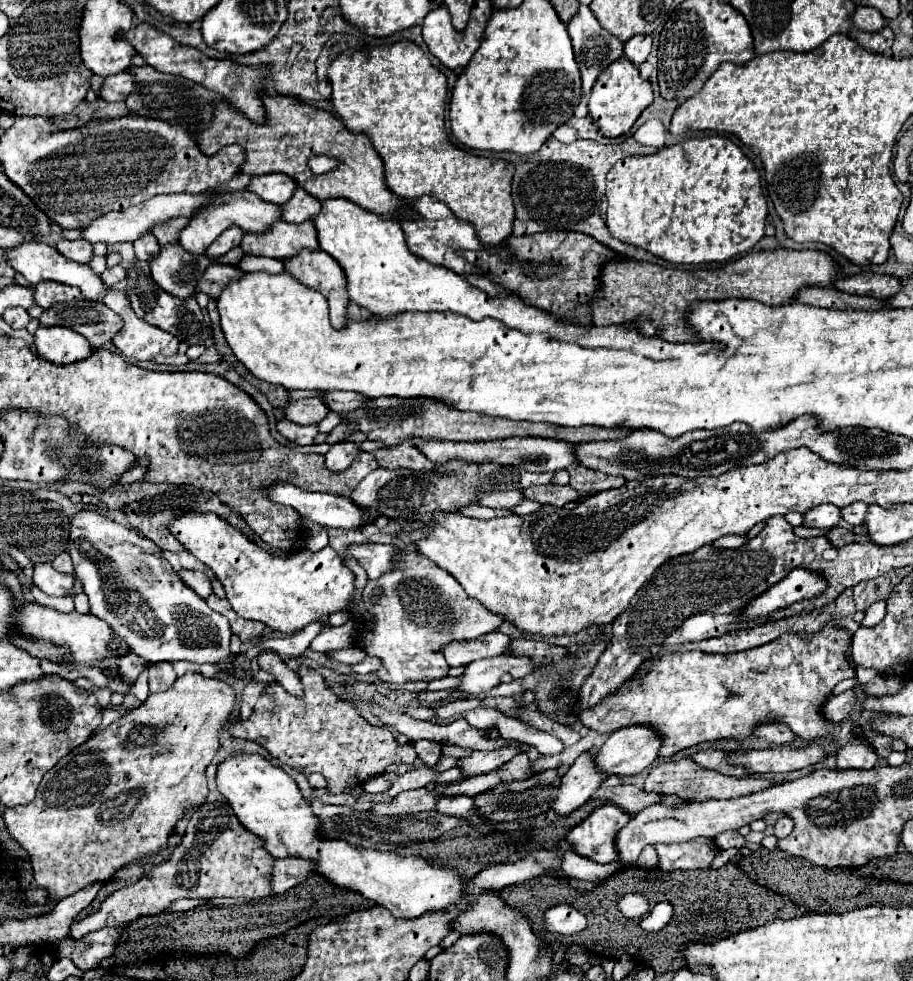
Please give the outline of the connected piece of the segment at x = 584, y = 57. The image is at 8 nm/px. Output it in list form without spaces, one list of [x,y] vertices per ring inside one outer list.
[[[580,6],[568,22],[568,34],[574,44],[574,56],[582,76],[582,92],[588,94],[602,70],[622,56],[624,44],[598,24],[588,6]]]

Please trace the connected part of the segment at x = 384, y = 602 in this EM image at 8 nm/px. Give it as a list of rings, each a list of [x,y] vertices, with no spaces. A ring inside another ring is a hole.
[[[398,548],[392,568],[386,574],[378,580],[368,580],[362,602],[374,622],[366,622],[358,630],[358,648],[368,656],[382,660],[376,676],[388,684],[446,678],[448,662],[442,654],[446,644],[476,640],[504,624],[500,614],[470,598],[452,574],[438,568],[420,552],[408,548]]]

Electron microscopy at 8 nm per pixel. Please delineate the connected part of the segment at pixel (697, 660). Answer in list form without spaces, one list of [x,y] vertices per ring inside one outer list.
[[[826,624],[818,634],[782,634],[770,644],[734,652],[734,654],[708,654],[708,652],[672,652],[654,660],[650,666],[638,670],[636,676],[628,678],[620,688],[616,688],[606,700],[594,708],[584,708],[578,712],[578,720],[598,734],[612,734],[614,730],[626,726],[650,726],[662,740],[660,756],[672,756],[688,746],[700,742],[712,742],[720,738],[746,740],[754,734],[754,726],[762,722],[784,722],[794,734],[806,734],[806,740],[812,740],[812,734],[834,732],[842,742],[836,764],[840,770],[848,768],[874,768],[878,756],[874,750],[864,744],[860,738],[854,738],[854,726],[848,722],[830,724],[822,718],[820,706],[832,692],[838,682],[854,678],[854,666],[848,662],[846,652],[850,644],[850,632],[840,630],[832,624]]]

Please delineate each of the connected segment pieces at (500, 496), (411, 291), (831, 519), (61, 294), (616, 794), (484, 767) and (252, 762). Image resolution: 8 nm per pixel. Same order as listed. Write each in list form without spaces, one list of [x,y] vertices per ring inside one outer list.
[[[508,490],[508,492],[480,492],[478,504],[488,506],[488,508],[512,508],[520,500],[524,500],[520,490]]]
[[[322,200],[322,210],[312,218],[316,232],[318,232],[318,246],[326,250],[332,258],[338,260],[346,274],[346,290],[350,300],[358,306],[366,308],[370,314],[398,314],[404,310],[414,312],[456,312],[470,320],[494,318],[510,328],[518,328],[528,334],[548,332],[554,338],[564,338],[566,342],[590,344],[590,346],[608,346],[608,348],[626,348],[640,352],[652,360],[666,360],[666,358],[680,358],[684,354],[706,354],[716,350],[716,344],[670,344],[666,340],[644,338],[638,332],[626,332],[626,328],[580,328],[570,322],[562,322],[552,314],[544,314],[542,310],[524,304],[518,296],[506,294],[502,298],[490,298],[486,292],[470,286],[464,276],[450,272],[448,268],[434,266],[406,248],[406,240],[400,228],[400,222],[394,218],[384,218],[362,206],[346,200]]]
[[[820,504],[818,508],[812,508],[804,514],[804,526],[808,528],[822,528],[830,530],[840,520],[840,508],[834,504]]]
[[[44,280],[44,282],[38,282],[34,286],[34,302],[36,302],[36,306],[40,306],[44,310],[54,306],[54,304],[60,304],[60,302],[80,300],[80,298],[82,298],[80,288],[66,286],[66,284],[60,284],[60,282]]]
[[[620,784],[620,786],[612,786],[612,788],[596,788],[592,792],[592,798],[608,800],[608,802],[624,808],[630,814],[636,814],[642,808],[660,802],[660,796],[658,794],[640,790],[640,788],[630,786],[630,784]]]
[[[512,742],[506,748],[498,748],[494,752],[472,752],[464,758],[458,758],[456,766],[462,770],[462,776],[468,778],[468,776],[492,772],[494,768],[500,768],[502,764],[506,764],[506,760],[510,760],[516,754],[518,754],[518,744]]]
[[[236,754],[224,760],[218,768],[216,784],[242,826],[258,836],[274,858],[298,856],[312,860],[316,864],[314,872],[322,874],[330,884],[360,892],[364,898],[388,908],[396,918],[420,918],[426,912],[446,910],[458,904],[466,892],[466,882],[458,870],[436,866],[424,856],[400,856],[396,852],[350,846],[342,840],[326,840],[320,834],[320,822],[310,802],[300,794],[296,782],[258,754]]]

